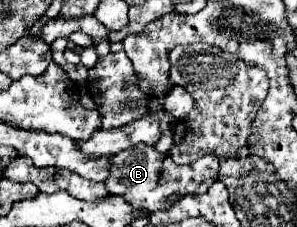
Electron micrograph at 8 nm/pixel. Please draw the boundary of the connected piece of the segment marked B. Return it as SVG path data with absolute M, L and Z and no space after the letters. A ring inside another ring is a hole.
M136 145L134 149L128 149L126 153L114 155L114 165L110 167L110 177L106 179L106 189L110 189L112 195L122 195L126 203L132 207L142 207L148 211L156 209L168 209L172 203L166 203L168 195L174 191L184 197L186 193L202 195L206 189L216 181L218 173L218 161L214 157L200 157L194 161L194 165L174 165L168 155L160 155L154 147L148 145Z

